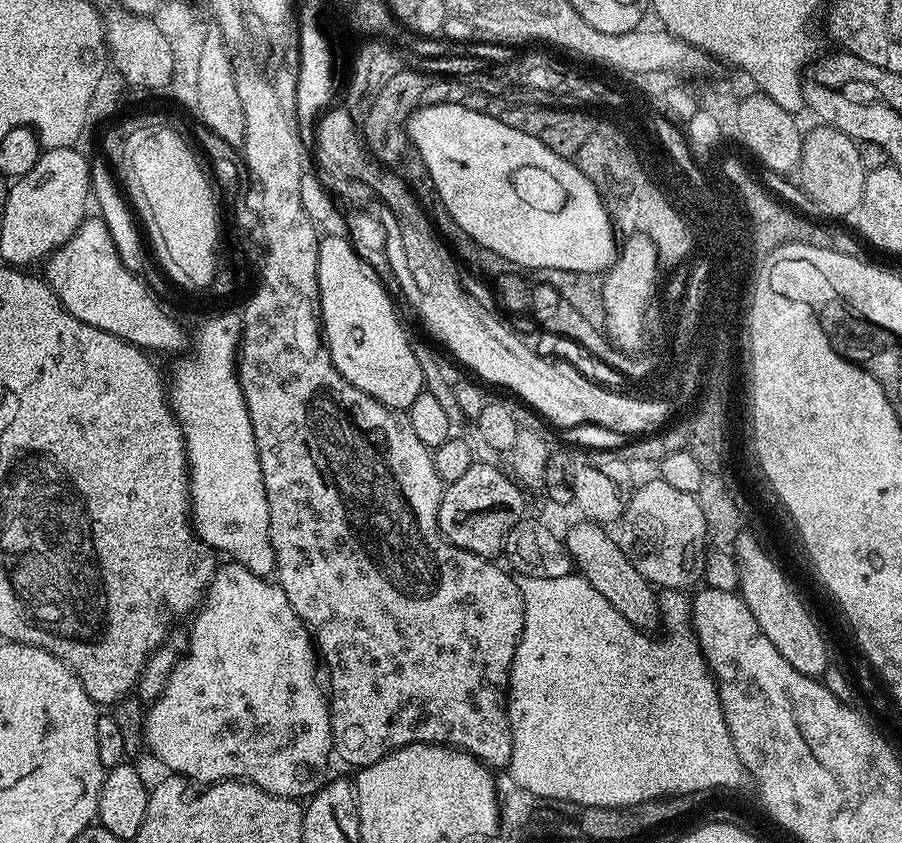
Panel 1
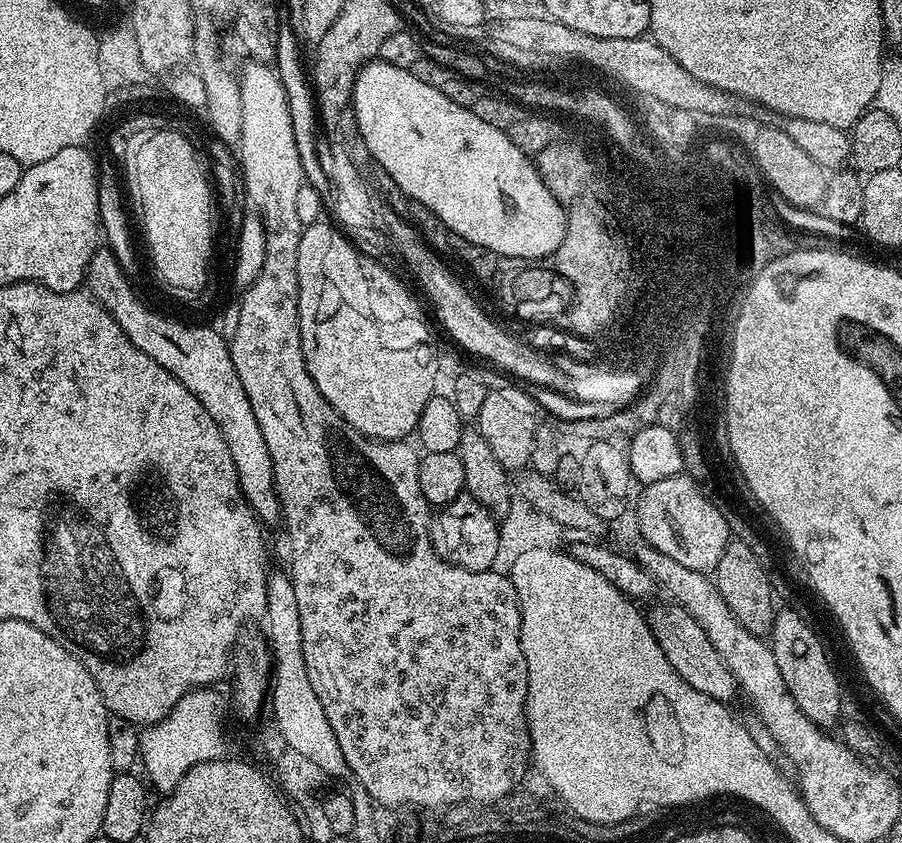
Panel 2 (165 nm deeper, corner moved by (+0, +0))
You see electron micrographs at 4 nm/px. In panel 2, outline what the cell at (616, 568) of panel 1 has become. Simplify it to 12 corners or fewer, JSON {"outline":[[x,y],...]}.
{"outline":[[680,604],[646,619],[666,662],[702,694],[732,702],[736,678]]}

